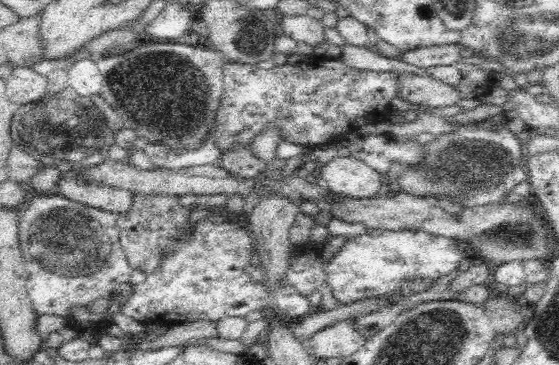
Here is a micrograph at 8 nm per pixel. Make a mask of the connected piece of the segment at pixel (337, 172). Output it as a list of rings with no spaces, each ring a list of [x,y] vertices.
[[[334,157],[318,168],[314,178],[332,193],[354,198],[372,198],[380,191],[382,177],[354,157]]]

